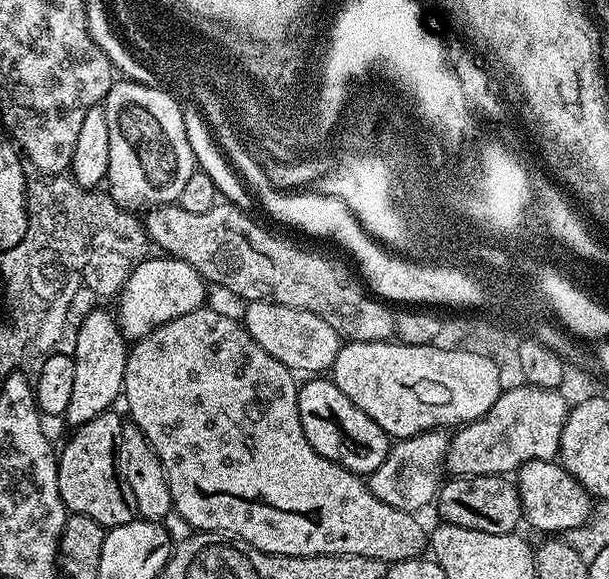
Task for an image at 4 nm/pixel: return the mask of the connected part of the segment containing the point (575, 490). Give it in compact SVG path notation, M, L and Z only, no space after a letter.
M532 460L519 466L516 471L516 485L518 495L522 501L522 516L525 525L530 525L532 529L539 530L542 536L558 536L563 532L580 528L585 525L592 513L592 495L576 481L567 470L557 461Z

